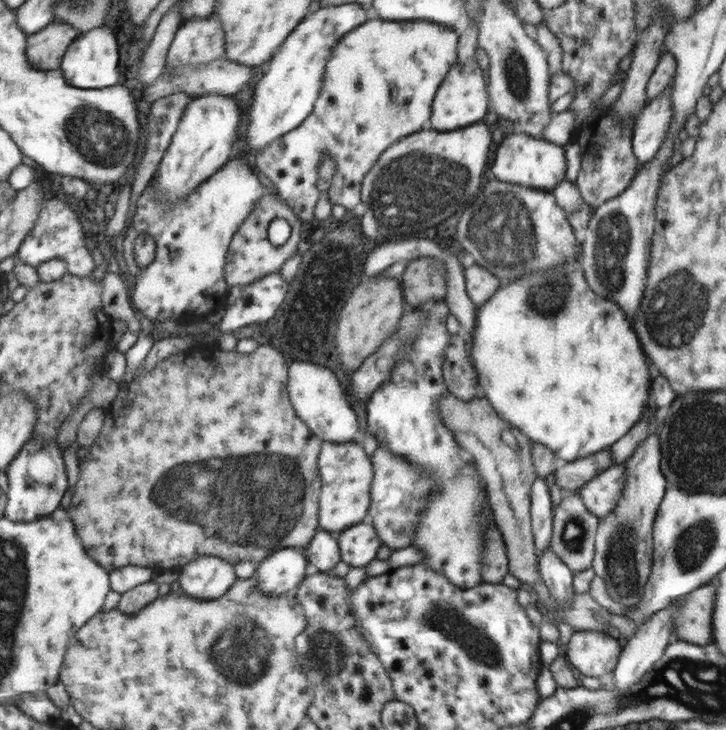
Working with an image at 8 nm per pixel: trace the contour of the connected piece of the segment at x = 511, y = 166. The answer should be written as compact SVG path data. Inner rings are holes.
M515 130L509 136L499 138L489 172L493 178L503 182L552 191L563 180L563 152L557 144L549 144L545 139L537 140L537 137Z

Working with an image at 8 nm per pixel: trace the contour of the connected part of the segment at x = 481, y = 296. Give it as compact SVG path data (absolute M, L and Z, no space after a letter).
M468 261L464 266L464 286L473 304L479 306L493 295L499 286L499 280L483 267Z

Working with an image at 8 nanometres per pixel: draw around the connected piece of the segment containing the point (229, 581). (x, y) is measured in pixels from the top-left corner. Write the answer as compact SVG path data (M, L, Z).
M213 555L199 556L173 575L182 593L199 600L217 600L225 596L238 580L233 562Z

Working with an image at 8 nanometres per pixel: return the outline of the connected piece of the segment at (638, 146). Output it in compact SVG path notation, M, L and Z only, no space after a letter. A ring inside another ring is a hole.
M673 78L657 97L648 101L633 124L631 145L633 155L639 164L653 158L663 142L663 136L673 116L673 109L669 107L671 106L669 101L671 84L673 84Z

